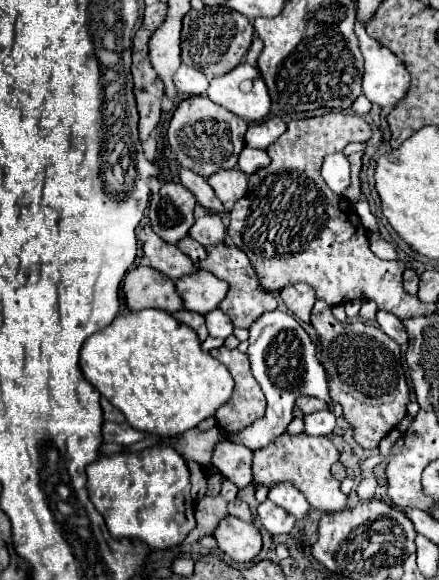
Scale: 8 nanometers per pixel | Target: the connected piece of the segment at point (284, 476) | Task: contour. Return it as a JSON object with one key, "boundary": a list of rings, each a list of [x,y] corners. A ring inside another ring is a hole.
{"boundary":[[[282,434],[268,448],[254,452],[254,464],[252,464],[254,484],[264,484],[270,488],[270,486],[274,486],[274,482],[292,480],[294,486],[298,486],[298,490],[304,492],[304,496],[312,508],[326,512],[326,514],[342,512],[348,508],[350,496],[346,496],[340,490],[340,482],[330,474],[330,466],[334,462],[338,462],[338,454],[340,452],[336,450],[336,446],[324,436],[316,438],[316,436],[308,436],[308,434],[300,434],[300,436]]]}

